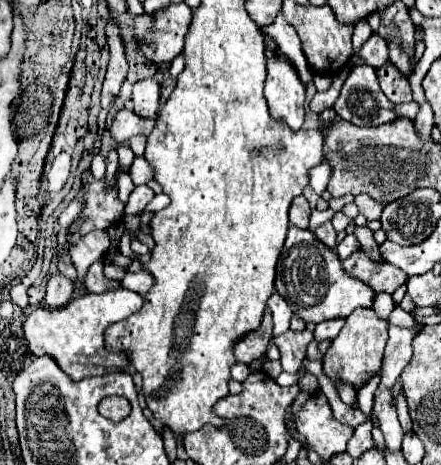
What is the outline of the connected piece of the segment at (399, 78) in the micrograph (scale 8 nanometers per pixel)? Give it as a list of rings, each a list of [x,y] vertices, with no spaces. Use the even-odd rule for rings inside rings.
[[[386,64],[378,70],[378,74],[380,74],[382,92],[386,94],[386,98],[390,102],[394,102],[394,104],[412,102],[412,90],[410,90],[408,78],[398,68],[394,68],[392,64]]]

